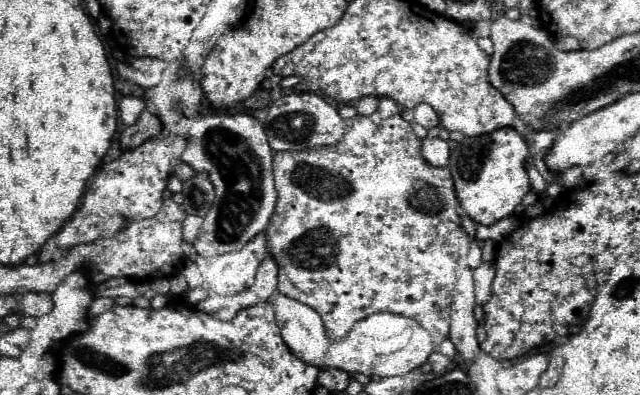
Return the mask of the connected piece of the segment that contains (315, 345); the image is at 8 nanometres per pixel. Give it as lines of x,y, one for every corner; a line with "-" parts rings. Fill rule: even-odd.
273,294
271,304
275,310
275,320
281,328
281,338
287,348
303,362
323,366
323,356
331,346
325,334
321,316
307,304
293,300
283,294

